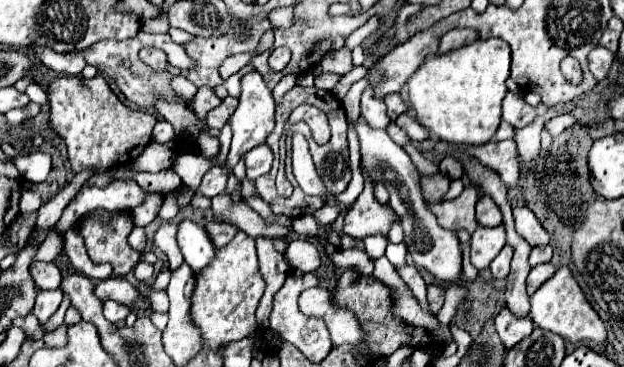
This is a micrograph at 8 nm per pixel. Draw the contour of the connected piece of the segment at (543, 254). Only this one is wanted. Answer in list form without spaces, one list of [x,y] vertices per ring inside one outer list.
[[[545,245],[545,247],[535,247],[535,249],[531,251],[529,265],[531,265],[531,267],[535,267],[535,265],[539,265],[539,263],[547,263],[547,261],[551,261],[551,255],[553,255],[551,245]]]

